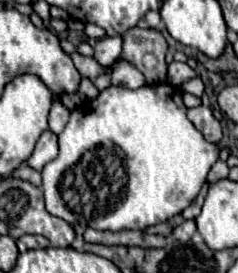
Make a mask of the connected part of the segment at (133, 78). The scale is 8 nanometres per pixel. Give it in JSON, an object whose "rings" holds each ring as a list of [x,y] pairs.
{"rings":[[[120,61],[120,63],[114,65],[112,85],[126,87],[126,89],[138,89],[138,87],[146,85],[146,79],[134,65],[128,65],[126,61]]]}

